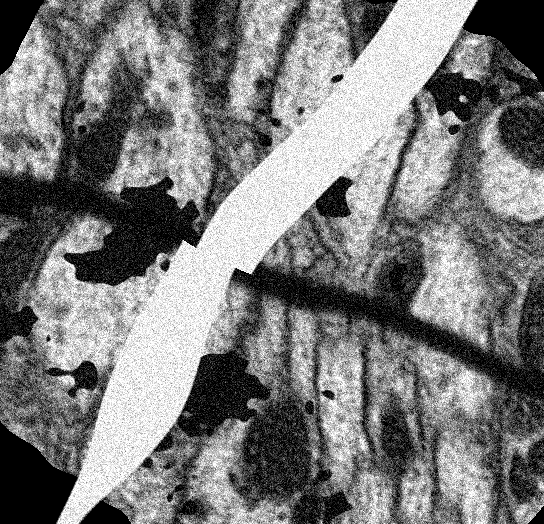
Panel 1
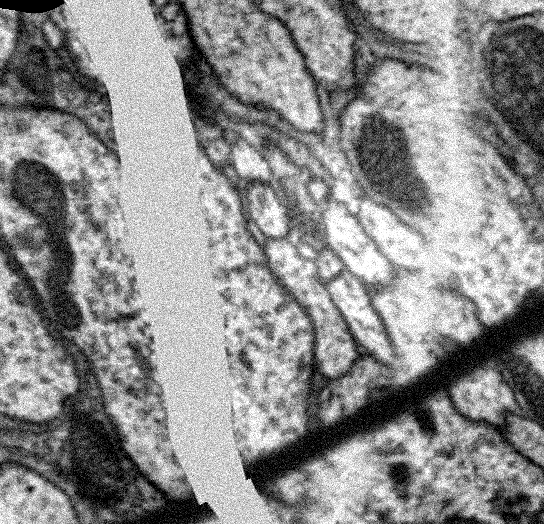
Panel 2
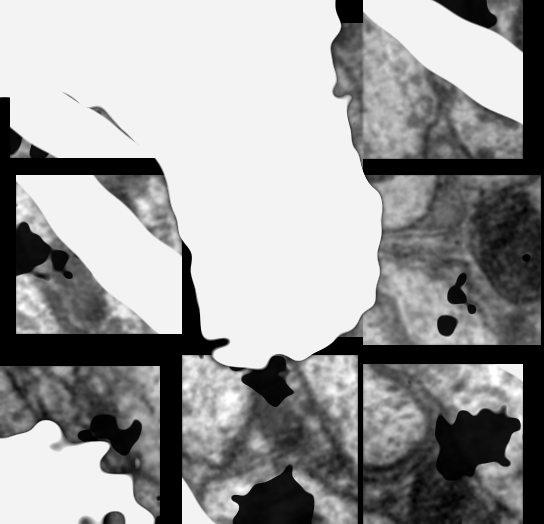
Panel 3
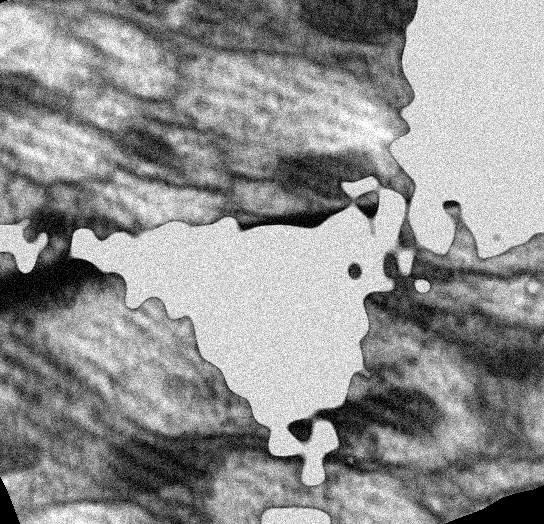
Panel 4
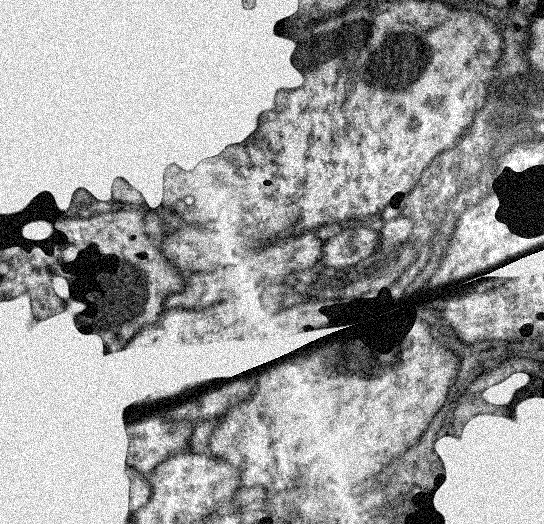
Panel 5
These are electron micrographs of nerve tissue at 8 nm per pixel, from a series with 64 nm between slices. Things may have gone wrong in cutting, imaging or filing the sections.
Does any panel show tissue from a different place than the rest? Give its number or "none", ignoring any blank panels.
none

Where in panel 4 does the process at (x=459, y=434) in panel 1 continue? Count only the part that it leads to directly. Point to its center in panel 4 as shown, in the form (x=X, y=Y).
(x=137, y=65)

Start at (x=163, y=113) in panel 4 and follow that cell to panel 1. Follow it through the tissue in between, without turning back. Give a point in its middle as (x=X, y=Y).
(x=428, y=436)

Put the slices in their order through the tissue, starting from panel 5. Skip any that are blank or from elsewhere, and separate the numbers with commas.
5, 2, 4, 1, 3

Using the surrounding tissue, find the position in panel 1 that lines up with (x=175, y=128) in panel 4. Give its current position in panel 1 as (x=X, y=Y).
(x=414, y=399)

